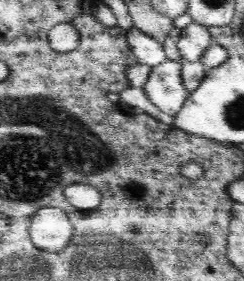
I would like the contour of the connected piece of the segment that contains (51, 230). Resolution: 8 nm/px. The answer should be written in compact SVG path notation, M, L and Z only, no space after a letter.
M41 208L32 216L30 231L31 241L38 248L48 252L58 252L70 244L74 236L74 226L67 212L60 208Z

